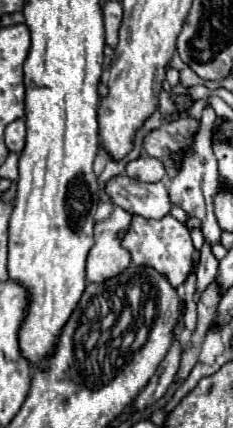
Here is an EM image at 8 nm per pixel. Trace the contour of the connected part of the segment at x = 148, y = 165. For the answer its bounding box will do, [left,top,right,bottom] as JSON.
[125,157,165,183]

